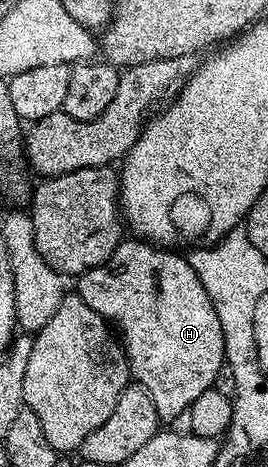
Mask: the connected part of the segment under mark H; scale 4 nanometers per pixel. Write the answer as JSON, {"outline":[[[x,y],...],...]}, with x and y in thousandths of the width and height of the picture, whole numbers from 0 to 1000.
{"outline":[[[541,514],[485,516],[500,518],[444,518],[403,559],[302,587],[284,625],[343,668],[392,681],[448,717],[496,816],[567,848],[593,897],[634,908],[646,895],[679,895],[720,859],[813,818],[813,799],[825,792],[832,799],[843,771],[836,711],[821,702],[821,677],[806,677],[806,660],[776,642],[776,625],[761,625],[761,608],[746,608],[746,591],[731,591],[705,550],[675,552],[646,544],[646,533],[593,531]]]}

